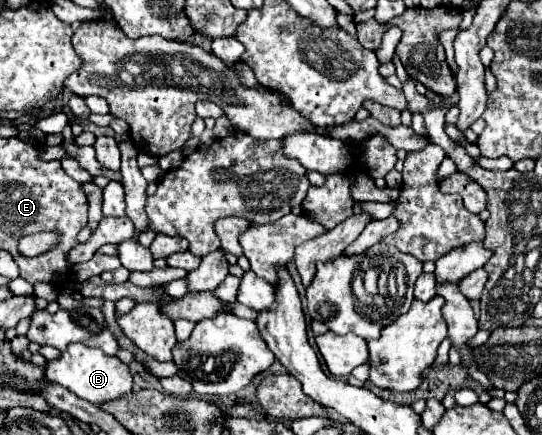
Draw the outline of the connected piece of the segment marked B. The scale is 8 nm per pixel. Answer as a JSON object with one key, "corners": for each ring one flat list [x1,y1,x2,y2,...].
{"corners":[[80,342,70,344,64,352,60,352,58,358,48,360,46,368,44,368,44,376,50,382,56,382,56,384,68,388,72,394,76,394,78,398,88,400,92,404,110,402,132,390,132,374,126,364,122,364,116,356,110,358,110,356,102,354,102,350,88,348]]}

